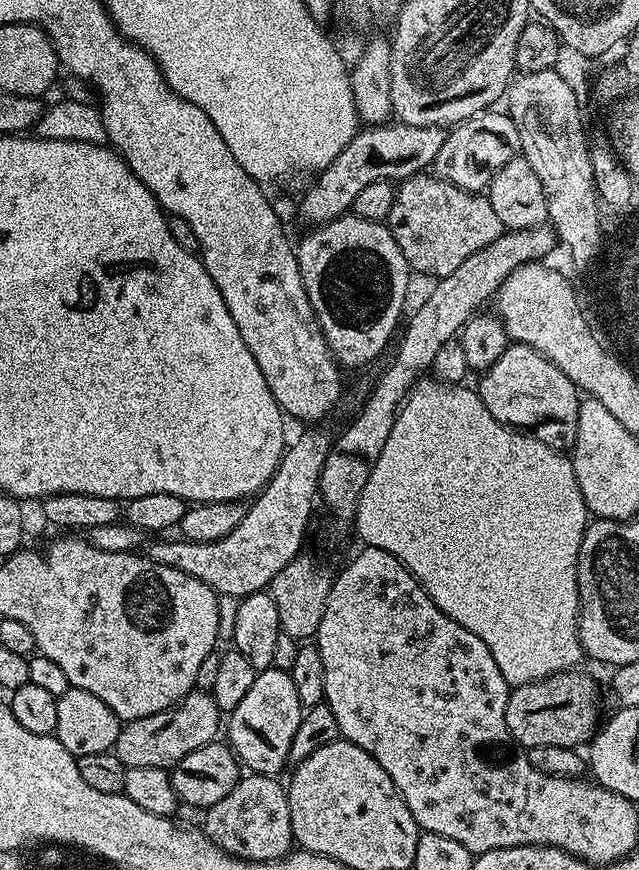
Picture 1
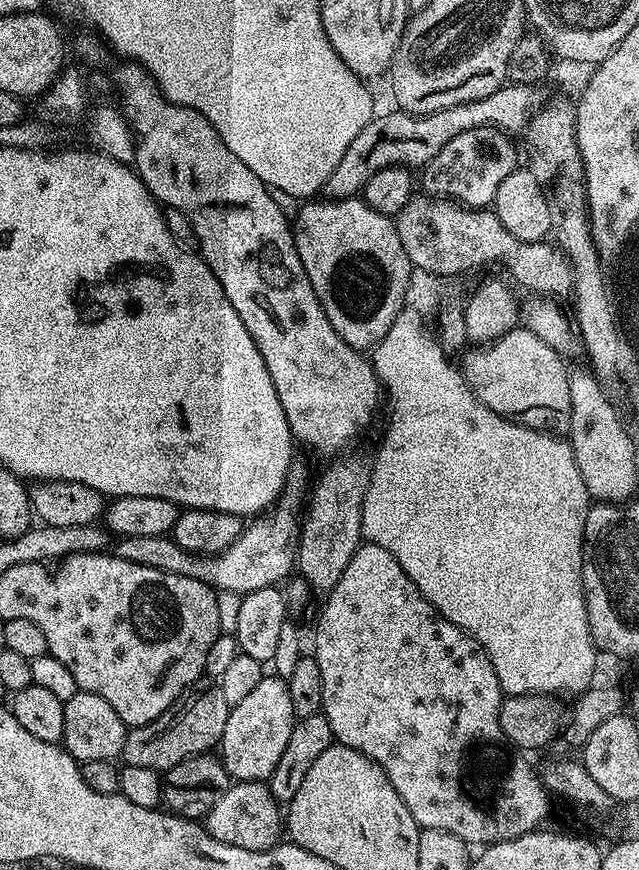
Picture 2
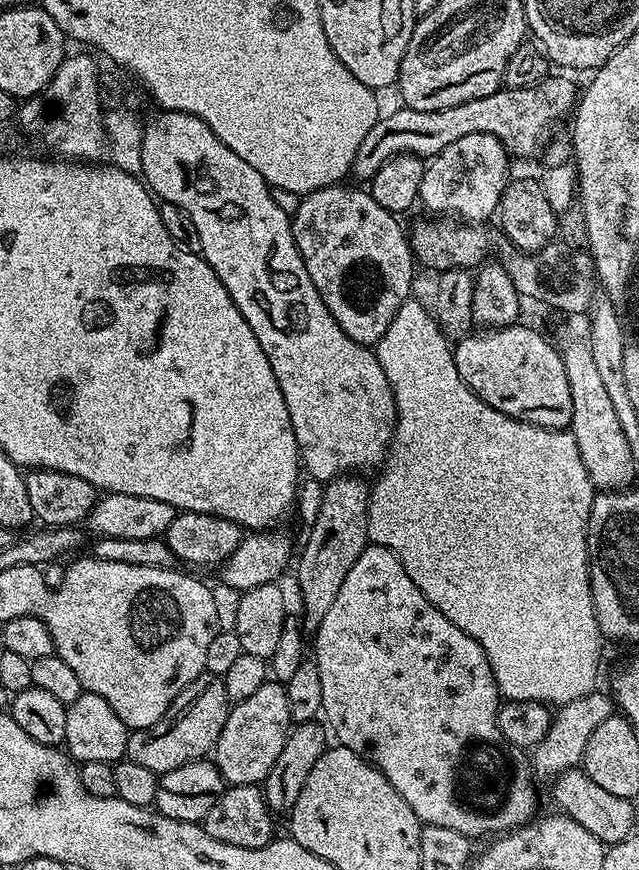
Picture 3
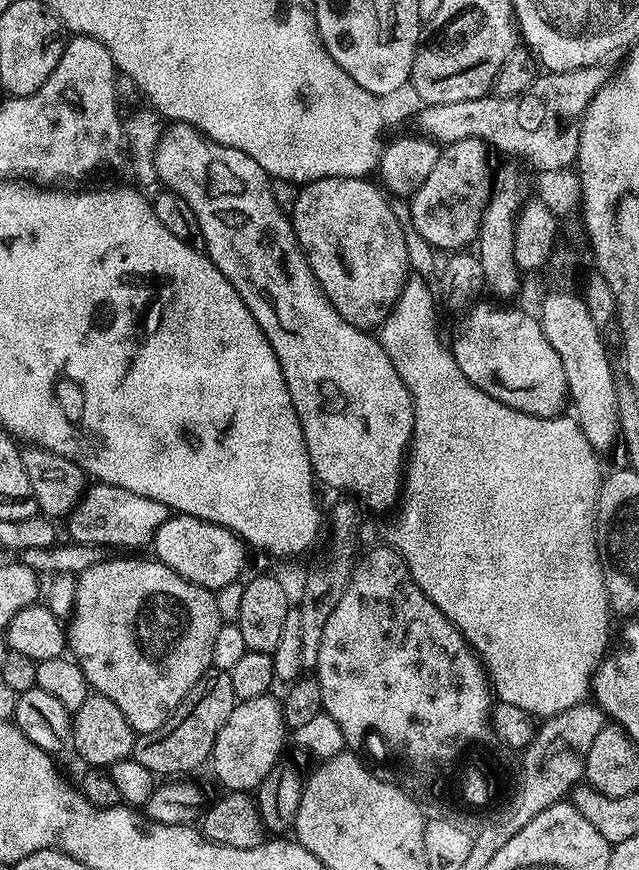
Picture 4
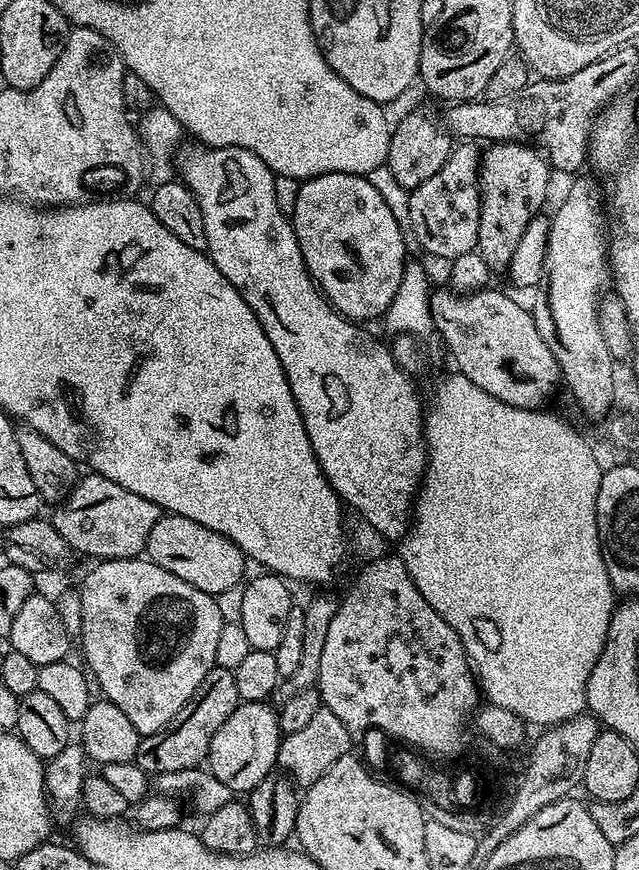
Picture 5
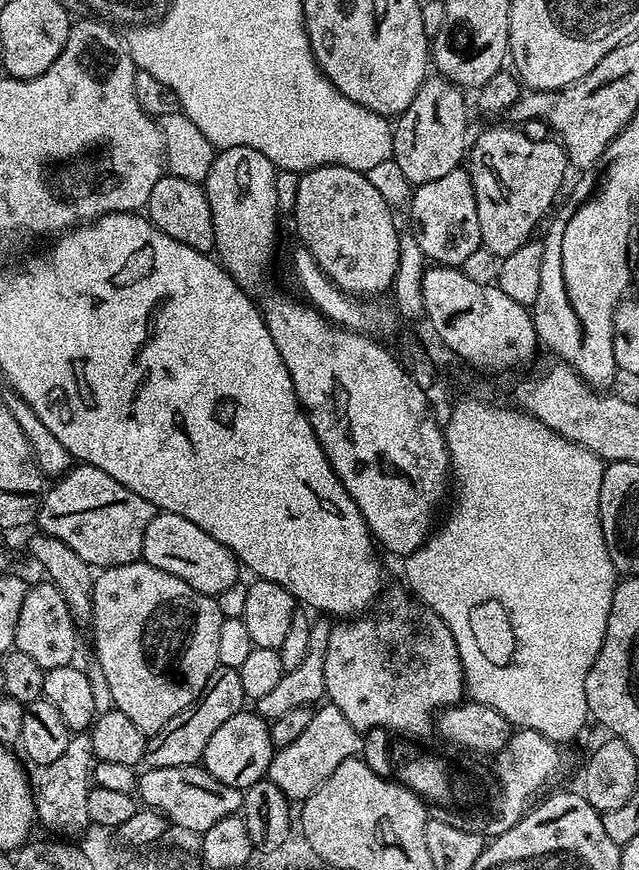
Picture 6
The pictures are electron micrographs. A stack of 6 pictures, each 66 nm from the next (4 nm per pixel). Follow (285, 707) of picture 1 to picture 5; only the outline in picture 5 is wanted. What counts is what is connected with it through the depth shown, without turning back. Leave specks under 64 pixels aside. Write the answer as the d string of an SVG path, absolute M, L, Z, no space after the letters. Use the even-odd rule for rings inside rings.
M262 700L241 702L234 714L218 726L218 734L214 734L214 742L210 742L207 767L233 794L251 794L258 782L273 775L277 767L282 733L277 709L270 705Z

